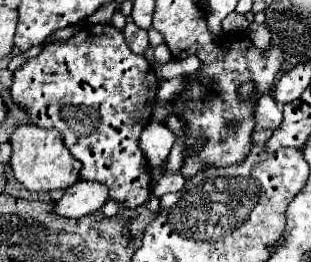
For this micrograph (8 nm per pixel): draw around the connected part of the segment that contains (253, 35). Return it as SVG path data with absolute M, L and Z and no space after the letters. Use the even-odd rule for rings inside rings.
M251 22L249 28L247 28L247 32L249 32L249 40L253 42L253 46L257 50L263 52L263 50L267 50L267 46L271 46L271 34L269 34L269 30L267 30L265 24Z

